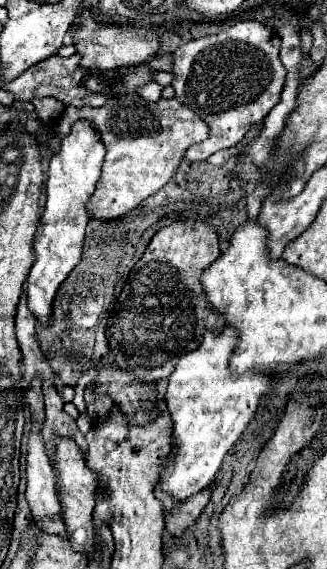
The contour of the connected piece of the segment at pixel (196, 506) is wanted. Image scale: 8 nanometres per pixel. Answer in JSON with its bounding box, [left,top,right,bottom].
[155,483,215,539]

